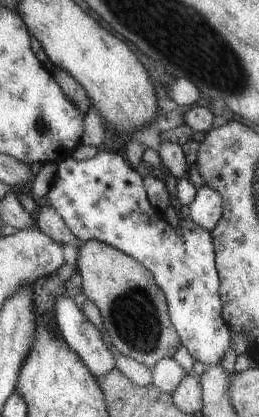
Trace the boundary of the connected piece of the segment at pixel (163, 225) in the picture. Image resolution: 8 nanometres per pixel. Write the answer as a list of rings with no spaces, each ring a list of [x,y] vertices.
[[[98,151],[93,158],[84,161],[78,161],[73,157],[62,160],[43,202],[55,208],[75,238],[85,242],[96,240],[120,249],[121,252],[140,261],[154,274],[156,283],[165,292],[165,296],[168,296],[168,312],[176,331],[180,333],[182,346],[187,348],[195,361],[200,360],[206,365],[214,365],[223,358],[223,354],[232,344],[229,344],[229,328],[221,318],[221,306],[224,304],[221,304],[223,298],[219,298],[221,282],[217,276],[218,270],[215,270],[214,238],[211,238],[209,229],[183,216],[179,228],[173,228],[173,225],[149,202],[143,178],[125,161],[125,158],[115,152]]]

